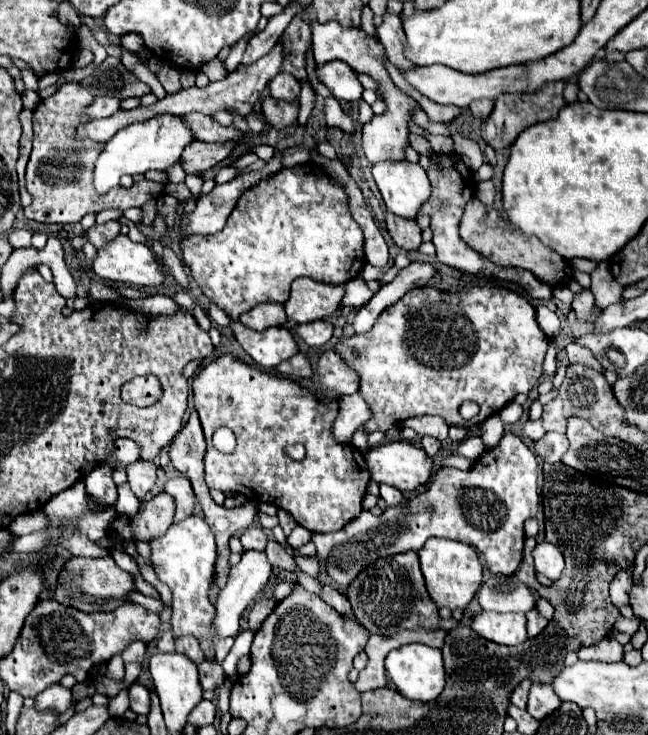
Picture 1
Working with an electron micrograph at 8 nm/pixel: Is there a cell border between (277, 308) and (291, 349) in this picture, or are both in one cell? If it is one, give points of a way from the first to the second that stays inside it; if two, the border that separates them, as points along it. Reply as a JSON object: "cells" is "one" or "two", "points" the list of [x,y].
{"cells":"two","points":[[239,320],[243,325],[245,325],[245,327],[248,327],[249,329],[254,329],[255,331],[265,331],[265,329],[274,326],[287,326]]}

